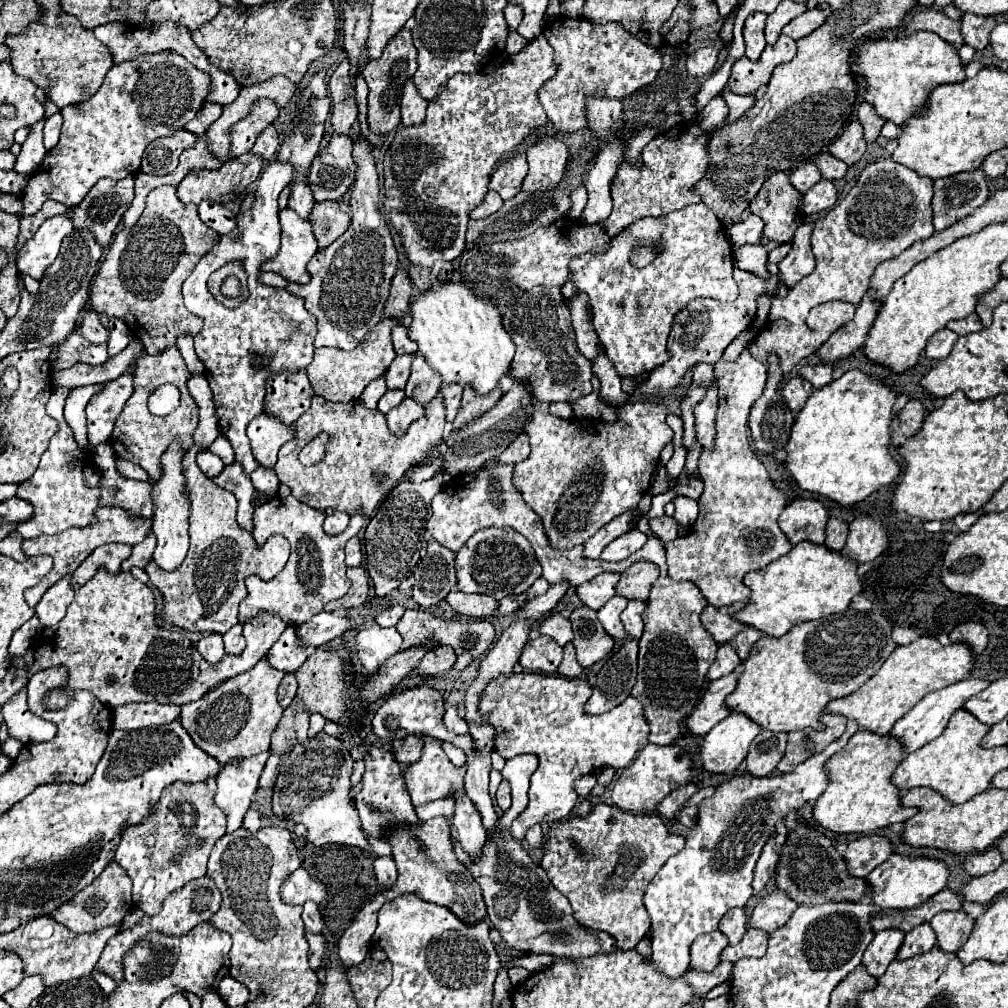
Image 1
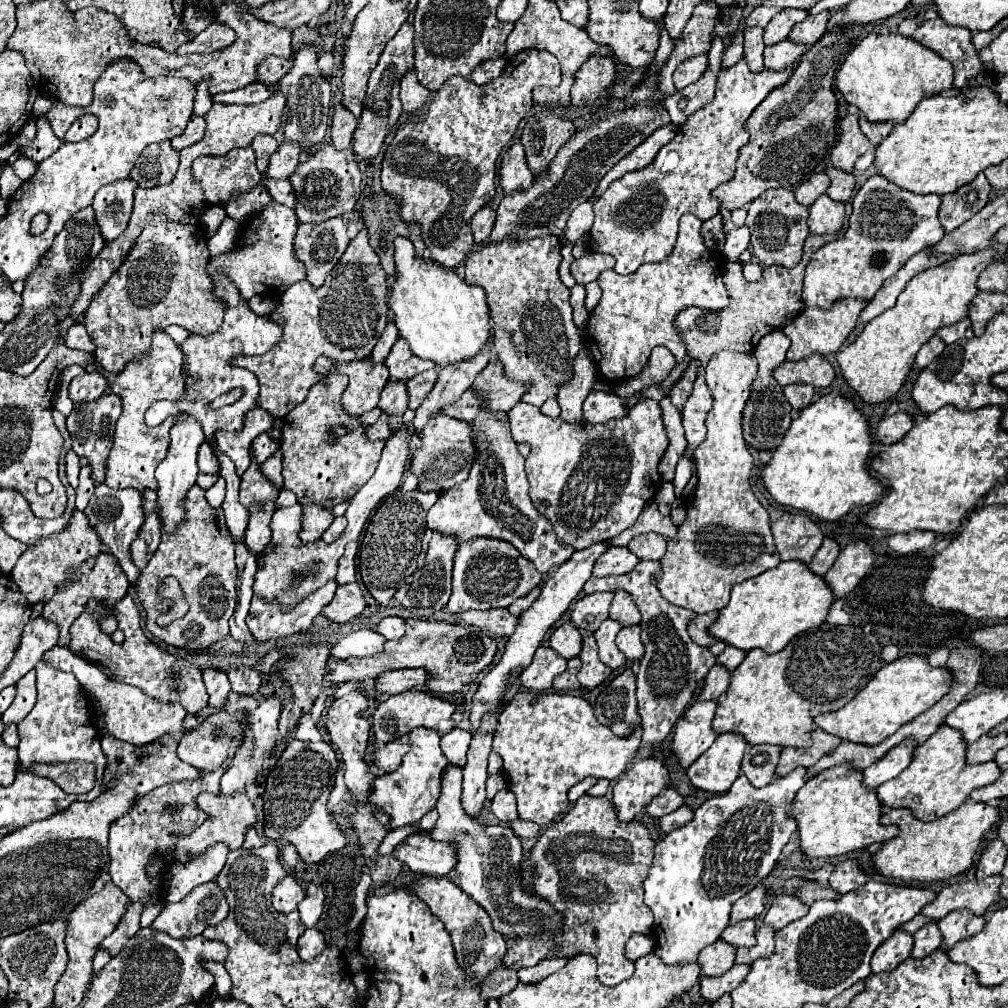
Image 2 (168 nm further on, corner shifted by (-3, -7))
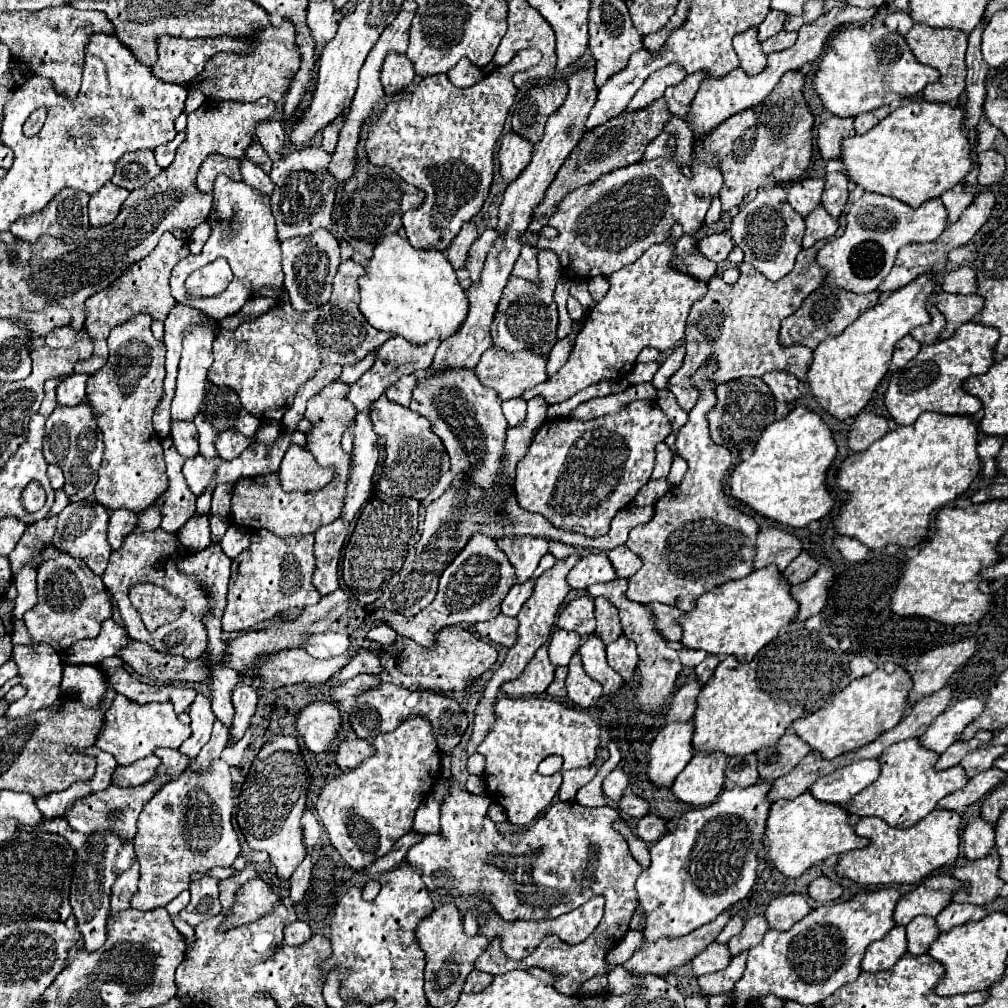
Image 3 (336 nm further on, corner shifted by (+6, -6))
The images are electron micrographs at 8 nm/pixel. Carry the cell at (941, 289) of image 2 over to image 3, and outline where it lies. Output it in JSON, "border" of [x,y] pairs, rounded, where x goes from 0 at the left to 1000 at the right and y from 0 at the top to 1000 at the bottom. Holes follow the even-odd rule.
{"border":[[[924,272],[910,274],[900,284],[884,290],[880,298],[872,300],[864,308],[858,308],[840,327],[836,327],[832,335],[818,335],[809,345],[801,379],[807,393],[822,411],[836,417],[850,413],[860,403],[870,381],[884,363],[890,339],[906,325],[924,319],[920,300],[928,292],[928,282],[930,280]]]}

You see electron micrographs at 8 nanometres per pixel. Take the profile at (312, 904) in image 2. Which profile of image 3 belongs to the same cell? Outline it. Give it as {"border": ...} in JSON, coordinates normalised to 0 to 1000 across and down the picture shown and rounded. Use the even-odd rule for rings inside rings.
{"border":[[[305,849],[303,855],[299,855],[299,859],[289,869],[289,895],[291,895],[291,899],[301,895],[301,891],[307,883],[307,875],[309,875],[309,851]]]}

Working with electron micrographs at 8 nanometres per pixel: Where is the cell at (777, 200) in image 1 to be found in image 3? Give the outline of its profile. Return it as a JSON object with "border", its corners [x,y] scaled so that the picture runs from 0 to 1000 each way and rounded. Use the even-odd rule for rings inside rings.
{"border":[[[775,185],[755,187],[731,214],[725,216],[725,234],[729,242],[737,248],[739,260],[749,264],[763,278],[775,278],[783,268],[787,268],[789,256],[795,250],[795,236],[799,230],[799,220],[785,202],[781,200],[781,188]]]}

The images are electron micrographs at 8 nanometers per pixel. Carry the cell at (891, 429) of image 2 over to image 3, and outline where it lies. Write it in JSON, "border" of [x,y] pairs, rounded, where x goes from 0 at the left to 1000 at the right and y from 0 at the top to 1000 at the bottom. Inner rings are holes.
{"border":[[[852,409],[848,421],[842,429],[842,444],[848,448],[860,446],[868,437],[876,435],[882,429],[880,415],[866,409]]]}

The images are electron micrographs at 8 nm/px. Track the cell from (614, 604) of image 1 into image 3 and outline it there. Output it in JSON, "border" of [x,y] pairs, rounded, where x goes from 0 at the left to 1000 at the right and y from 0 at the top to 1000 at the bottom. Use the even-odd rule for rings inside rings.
{"border":[[[588,627],[580,635],[580,639],[574,643],[574,649],[578,655],[580,667],[598,679],[600,688],[608,688],[618,679],[618,673],[614,669],[610,669],[610,665],[602,659],[600,637],[594,633],[594,629]]]}

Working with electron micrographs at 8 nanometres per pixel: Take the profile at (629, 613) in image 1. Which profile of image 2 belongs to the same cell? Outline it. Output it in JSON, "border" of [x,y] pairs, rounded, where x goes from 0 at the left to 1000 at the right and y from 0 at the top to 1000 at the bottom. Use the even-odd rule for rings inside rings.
{"border":[[[633,620],[615,624],[615,628],[611,632],[611,640],[623,656],[635,656],[639,652],[639,640],[635,636],[635,622]]]}

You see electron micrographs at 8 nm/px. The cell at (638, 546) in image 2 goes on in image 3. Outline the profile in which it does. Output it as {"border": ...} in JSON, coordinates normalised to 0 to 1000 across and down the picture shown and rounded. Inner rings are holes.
{"border":[[[620,540],[604,546],[604,556],[608,558],[612,571],[616,573],[626,573],[638,562],[638,556],[630,548],[626,548]]]}

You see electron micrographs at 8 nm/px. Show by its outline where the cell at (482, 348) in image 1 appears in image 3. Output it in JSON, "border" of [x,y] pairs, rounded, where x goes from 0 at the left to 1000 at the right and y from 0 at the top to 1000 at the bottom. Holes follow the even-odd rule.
{"border":[[[384,232],[376,238],[376,244],[372,244],[372,252],[362,268],[364,272],[356,276],[356,288],[358,288],[356,308],[362,312],[364,319],[376,327],[400,333],[404,339],[412,343],[420,343],[430,335],[434,337],[447,335],[463,317],[465,310],[463,292],[457,286],[449,264],[436,248],[414,248],[406,242],[402,234]]]}

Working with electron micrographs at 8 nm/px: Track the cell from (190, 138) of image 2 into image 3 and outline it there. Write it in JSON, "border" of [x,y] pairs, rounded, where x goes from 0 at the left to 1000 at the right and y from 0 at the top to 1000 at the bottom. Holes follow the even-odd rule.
{"border":[[[178,131],[170,141],[166,141],[166,143],[162,143],[162,145],[156,145],[156,149],[154,149],[154,159],[156,159],[156,163],[160,165],[160,167],[166,167],[170,161],[172,161],[172,155],[174,155],[174,149],[178,147],[178,143],[184,139],[184,131]]]}

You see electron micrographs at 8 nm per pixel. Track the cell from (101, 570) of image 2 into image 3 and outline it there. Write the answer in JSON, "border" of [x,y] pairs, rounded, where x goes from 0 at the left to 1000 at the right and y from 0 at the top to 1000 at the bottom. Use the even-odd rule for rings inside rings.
{"border":[[[66,548],[45,556],[43,562],[37,563],[37,587],[39,597],[23,611],[23,617],[31,635],[47,637],[55,641],[59,649],[64,647],[74,635],[96,633],[102,615],[110,613],[112,599],[100,571],[92,569],[80,554],[74,554]]]}

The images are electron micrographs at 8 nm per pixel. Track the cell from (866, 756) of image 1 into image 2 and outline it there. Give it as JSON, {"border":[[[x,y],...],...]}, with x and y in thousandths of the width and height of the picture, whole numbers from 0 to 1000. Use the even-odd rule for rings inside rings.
{"border":[[[841,757],[829,759],[823,765],[817,765],[806,771],[792,787],[790,797],[786,797],[786,813],[790,813],[794,828],[794,844],[802,852],[810,850],[831,850],[851,842],[857,842],[865,836],[877,836],[891,828],[887,818],[873,818],[873,795],[869,785],[855,779],[855,767],[847,765]]]}

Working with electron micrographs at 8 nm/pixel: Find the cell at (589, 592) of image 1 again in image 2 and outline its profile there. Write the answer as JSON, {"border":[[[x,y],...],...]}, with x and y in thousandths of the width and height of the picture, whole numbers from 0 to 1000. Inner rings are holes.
{"border":[[[587,588],[571,596],[565,614],[573,624],[589,628],[599,614],[603,614],[603,604],[609,588]]]}

